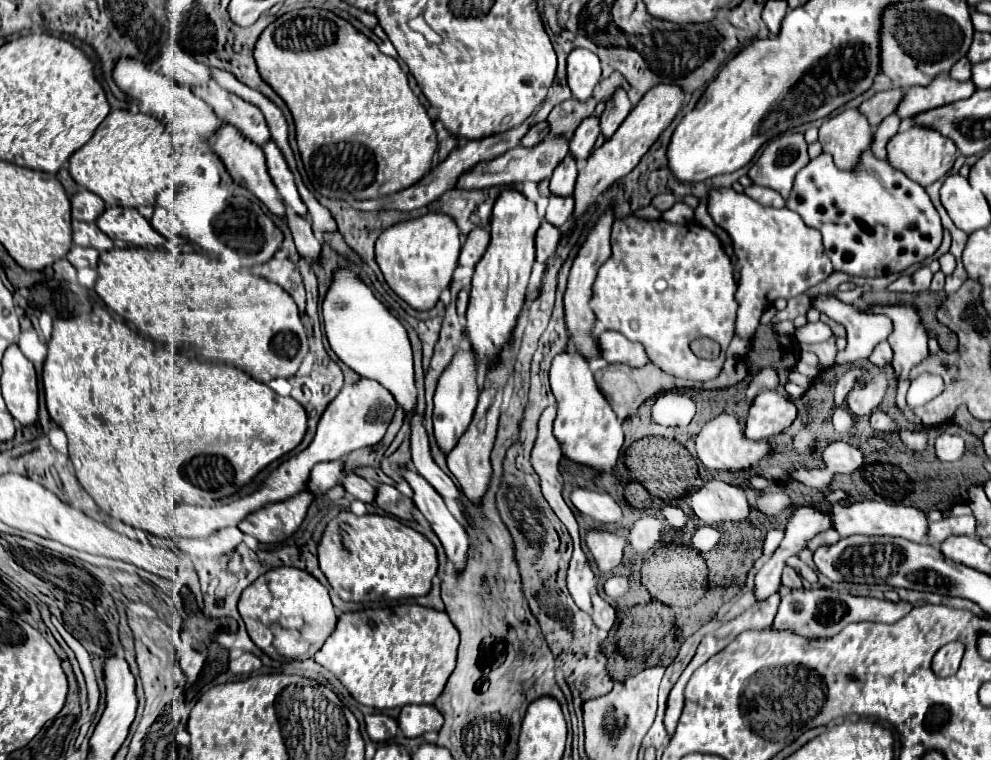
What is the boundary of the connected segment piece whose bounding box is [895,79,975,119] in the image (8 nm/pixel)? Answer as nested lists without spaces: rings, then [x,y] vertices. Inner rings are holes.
[[[935,79],[929,87],[913,85],[903,93],[903,99],[895,109],[895,115],[899,115],[899,119],[915,119],[917,115],[929,109],[967,99],[973,91],[975,87],[971,81],[957,83],[953,79]]]

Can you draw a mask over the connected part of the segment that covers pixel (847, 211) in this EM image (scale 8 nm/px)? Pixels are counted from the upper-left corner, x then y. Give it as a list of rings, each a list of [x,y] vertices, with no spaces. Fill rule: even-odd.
[[[821,153],[817,159],[811,159],[803,171],[797,173],[793,195],[787,201],[787,207],[801,215],[801,219],[819,229],[823,235],[823,247],[829,255],[835,271],[861,277],[887,277],[899,275],[905,269],[929,259],[941,247],[943,227],[937,209],[933,207],[925,189],[911,181],[901,171],[893,169],[887,161],[877,159],[873,153],[861,157],[861,167],[857,171],[841,171],[835,167],[829,153]]]

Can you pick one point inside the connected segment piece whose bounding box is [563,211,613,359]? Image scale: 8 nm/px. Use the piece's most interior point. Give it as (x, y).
(581, 323)

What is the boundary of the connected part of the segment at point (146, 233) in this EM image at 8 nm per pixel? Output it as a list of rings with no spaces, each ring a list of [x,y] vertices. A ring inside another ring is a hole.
[[[111,207],[97,219],[97,225],[113,241],[121,239],[133,247],[165,245],[165,237],[159,231],[155,231],[137,209]]]

